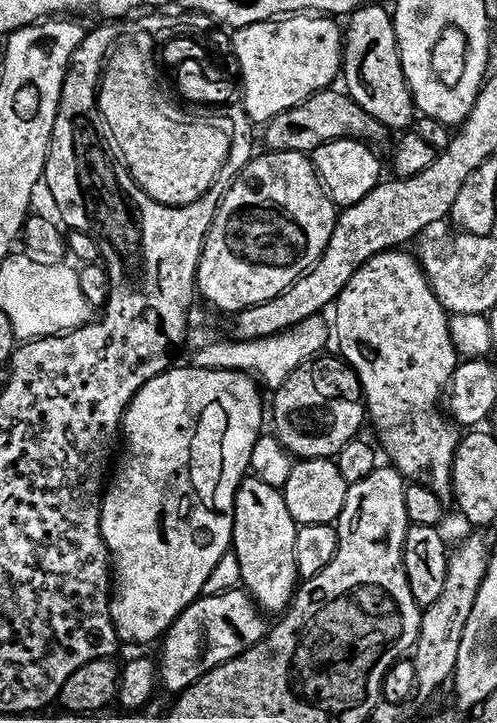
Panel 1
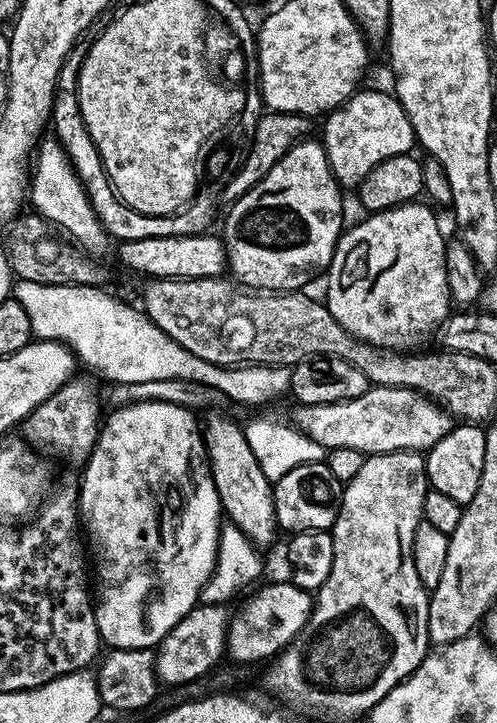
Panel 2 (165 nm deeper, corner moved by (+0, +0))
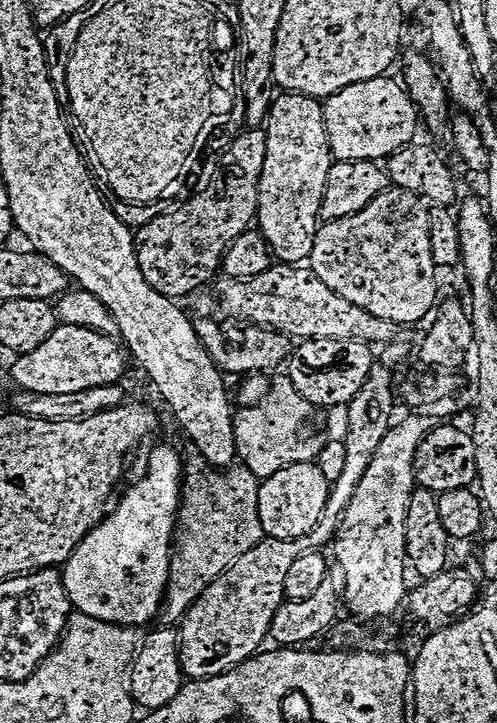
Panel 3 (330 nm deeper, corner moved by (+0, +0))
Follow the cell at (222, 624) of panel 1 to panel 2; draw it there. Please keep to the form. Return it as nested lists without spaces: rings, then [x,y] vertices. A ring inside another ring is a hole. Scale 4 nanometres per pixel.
[[[290,582],[259,588],[237,612],[231,613],[228,622],[226,652],[237,664],[256,666],[259,660],[268,662],[279,656],[280,651],[302,630],[302,626],[306,626],[312,613],[313,593]]]

